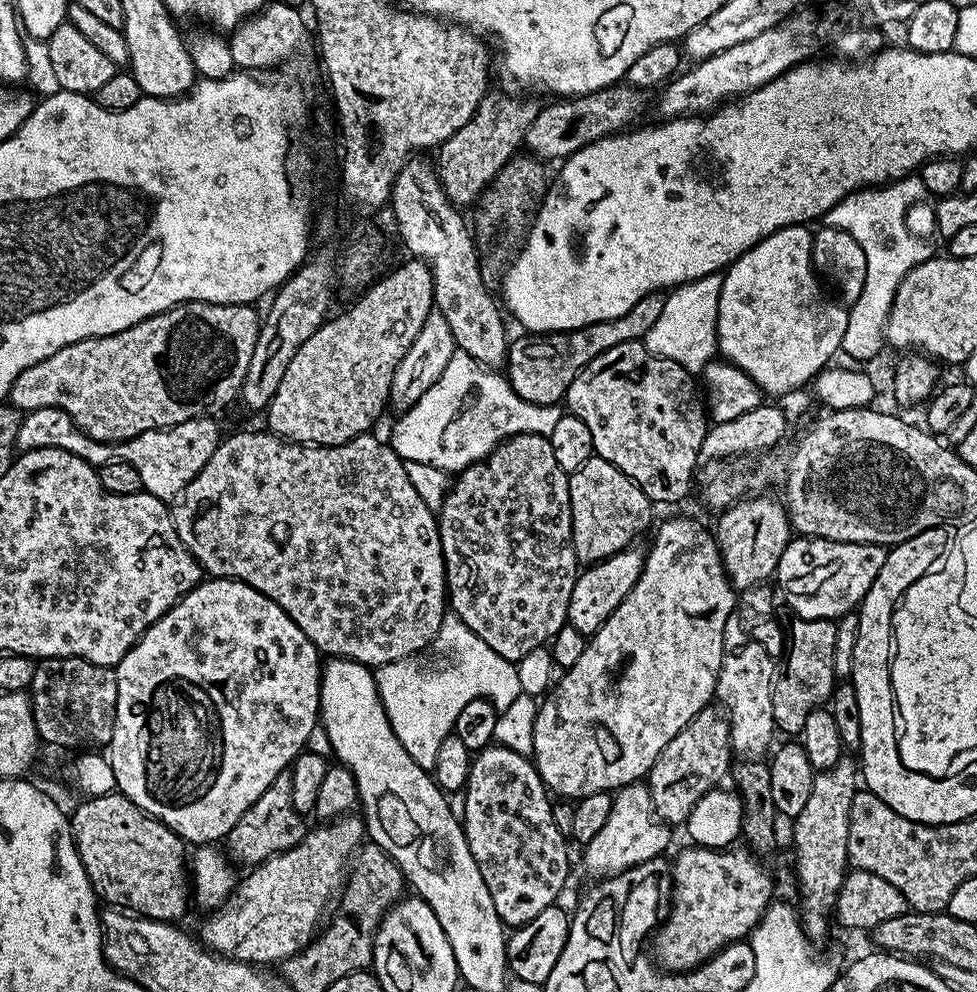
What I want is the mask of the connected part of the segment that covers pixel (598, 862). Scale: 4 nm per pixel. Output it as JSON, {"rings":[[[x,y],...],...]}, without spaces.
{"rings":[[[647,783],[625,784],[613,795],[606,826],[602,826],[602,830],[598,830],[598,834],[583,845],[584,868],[592,878],[603,878],[663,857],[672,840],[672,832],[669,825],[658,819]]]}

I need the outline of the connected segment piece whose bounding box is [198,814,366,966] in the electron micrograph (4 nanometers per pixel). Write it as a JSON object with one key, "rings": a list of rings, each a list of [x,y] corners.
{"rings":[[[356,814],[309,829],[299,844],[285,852],[279,852],[251,869],[248,877],[237,883],[233,893],[219,908],[209,911],[200,928],[198,939],[209,952],[234,960],[243,960],[257,966],[272,966],[290,959],[294,953],[310,944],[321,925],[328,902],[333,894],[339,893],[346,882],[346,869],[353,852],[363,843],[366,829],[363,819]]]}

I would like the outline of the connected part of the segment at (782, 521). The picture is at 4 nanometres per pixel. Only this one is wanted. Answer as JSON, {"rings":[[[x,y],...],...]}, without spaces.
{"rings":[[[760,494],[749,495],[736,501],[731,508],[723,509],[719,513],[720,521],[714,527],[716,543],[720,546],[720,558],[724,561],[732,587],[737,590],[751,589],[771,581],[782,558],[782,550],[786,550],[788,541],[794,536],[787,507],[772,496],[756,495]]]}

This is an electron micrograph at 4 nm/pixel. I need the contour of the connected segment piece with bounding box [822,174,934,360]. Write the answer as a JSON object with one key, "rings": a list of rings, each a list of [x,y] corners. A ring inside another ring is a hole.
{"rings":[[[919,174],[903,176],[900,180],[893,180],[891,184],[869,186],[860,189],[859,192],[851,192],[846,198],[839,200],[822,218],[823,223],[829,228],[846,230],[846,234],[850,234],[850,238],[854,238],[854,242],[858,242],[858,246],[862,246],[863,252],[866,253],[866,282],[862,286],[862,294],[858,294],[858,298],[848,308],[846,334],[842,334],[840,343],[840,352],[852,360],[872,360],[886,348],[884,327],[900,283],[906,278],[906,274],[910,274],[910,270],[914,270],[914,266],[933,259],[934,252],[931,246],[926,241],[919,240],[908,229],[908,211],[920,199],[925,199],[925,196],[924,183]]]}

